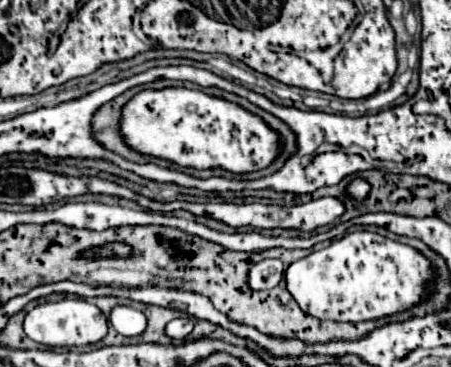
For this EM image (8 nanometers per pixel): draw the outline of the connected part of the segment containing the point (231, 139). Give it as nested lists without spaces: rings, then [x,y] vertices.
[[[162,88],[162,90],[138,92],[122,106],[118,132],[124,144],[136,150],[138,154],[164,158],[182,168],[196,168],[196,170],[222,168],[232,174],[248,174],[270,166],[282,154],[280,134],[272,130],[260,116],[248,112],[246,108],[234,102],[208,96],[202,90],[190,90],[190,88]]]

